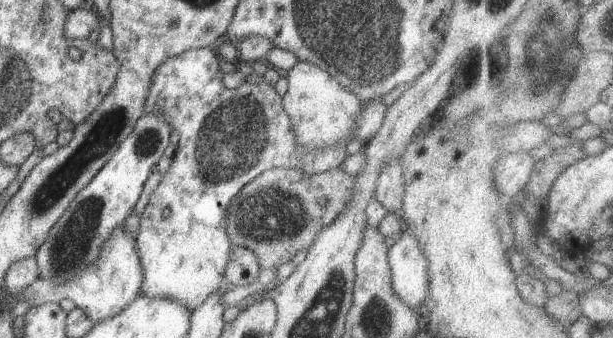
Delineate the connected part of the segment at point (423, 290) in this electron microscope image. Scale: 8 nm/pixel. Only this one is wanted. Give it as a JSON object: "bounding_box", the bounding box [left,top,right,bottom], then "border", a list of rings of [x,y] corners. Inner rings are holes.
{"bounding_box":[388,232,429,312],"border":[[[401,232],[395,244],[388,248],[388,261],[393,290],[414,311],[422,312],[429,288],[429,263],[418,240],[409,232]]]}

